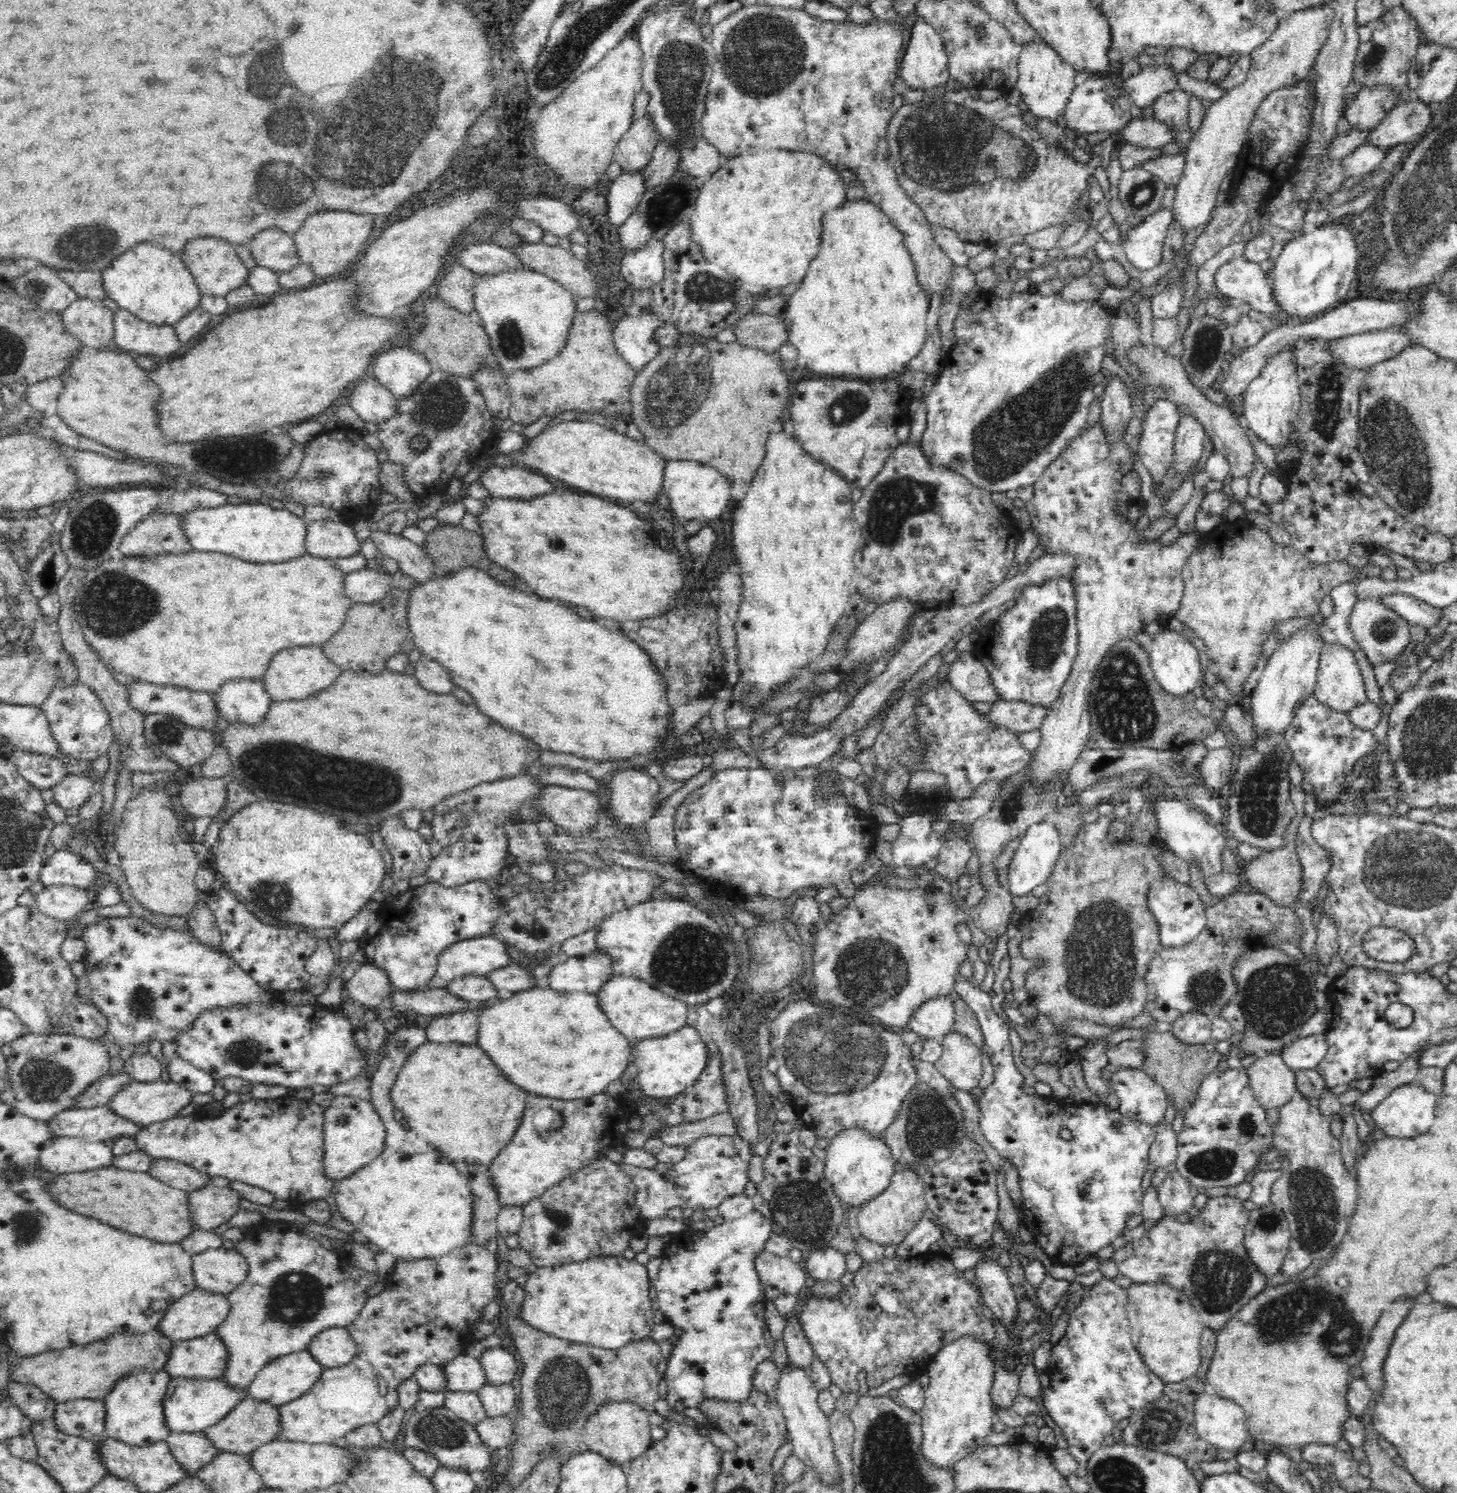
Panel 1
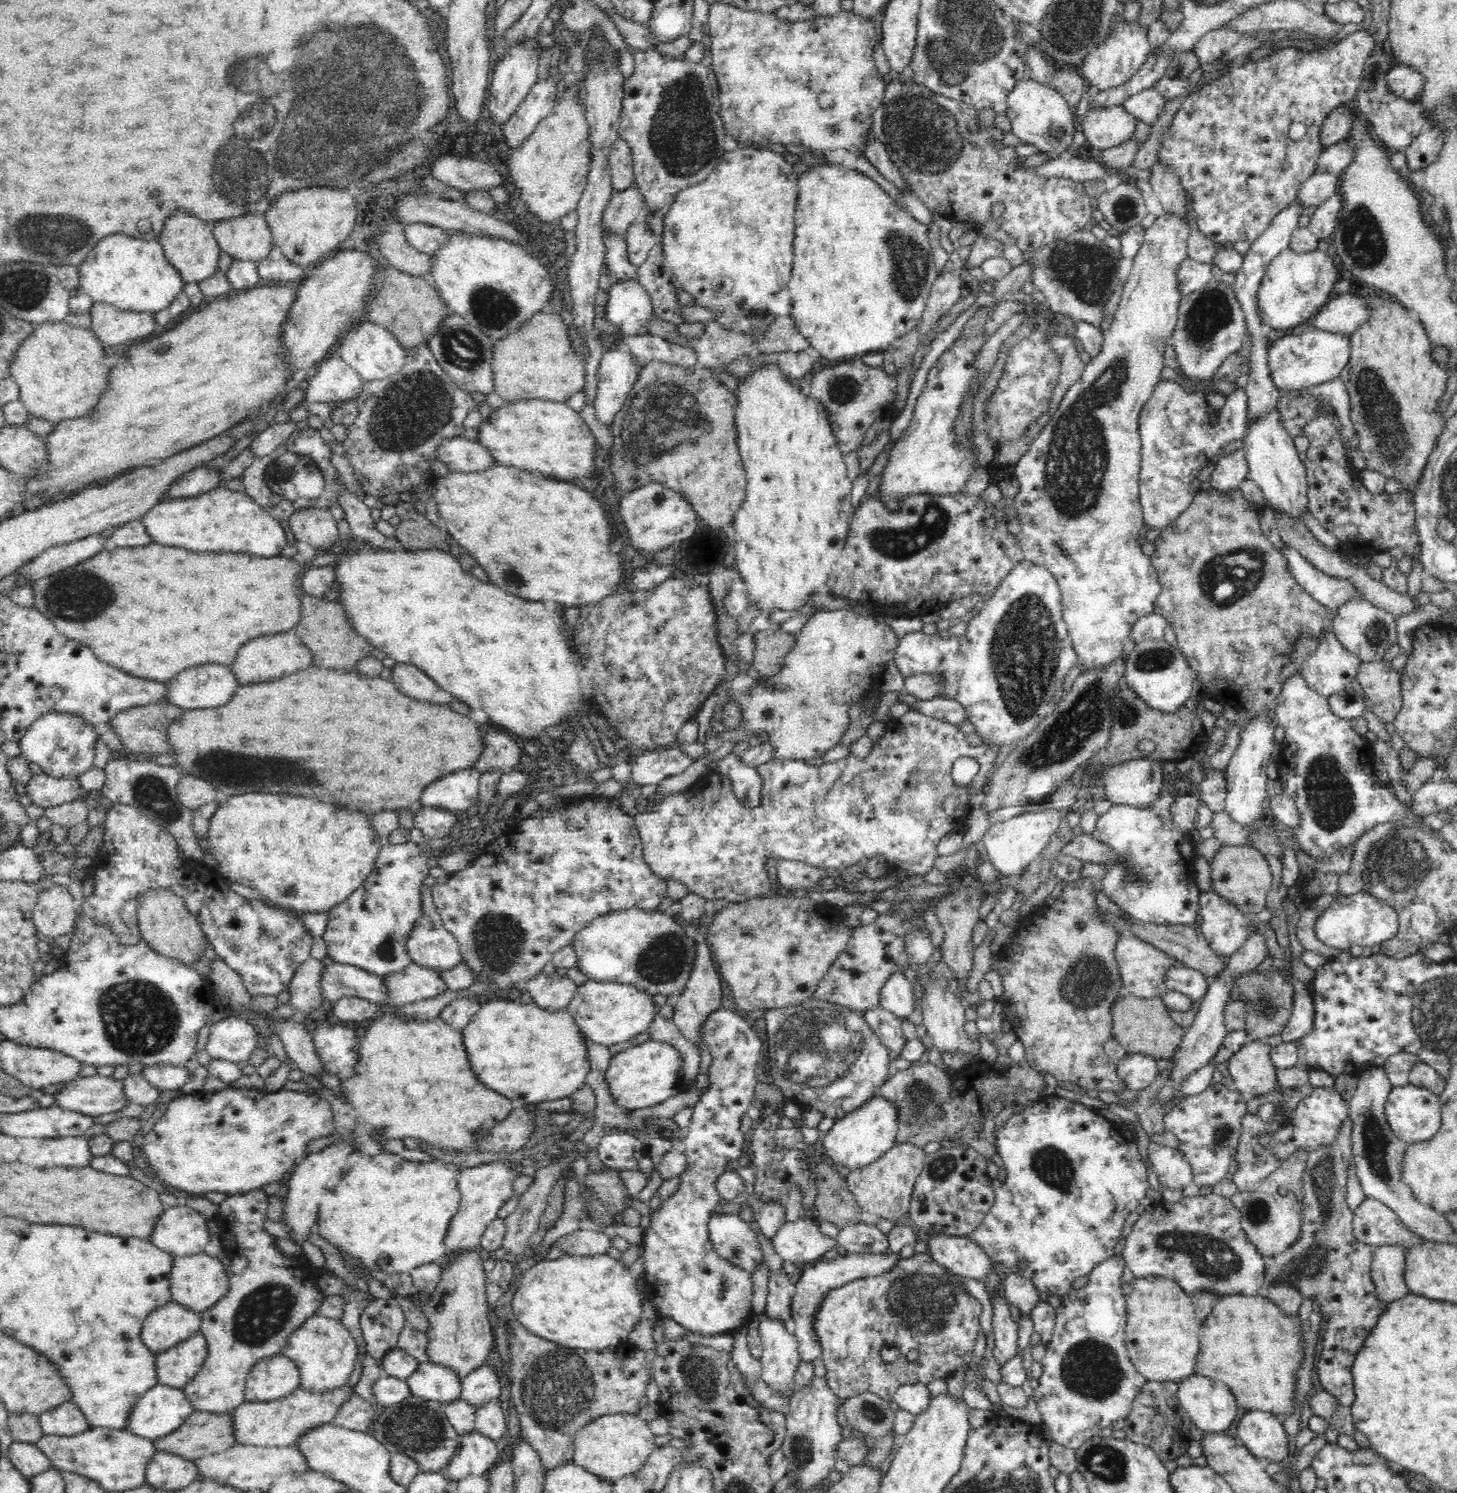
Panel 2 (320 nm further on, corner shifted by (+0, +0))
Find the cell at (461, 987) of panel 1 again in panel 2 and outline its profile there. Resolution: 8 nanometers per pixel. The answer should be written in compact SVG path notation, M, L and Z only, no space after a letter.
M416 963L401 973L384 977L384 981L389 990L389 1002L386 1002L384 1010L396 1010L408 1003L430 1000L451 990L439 971Z

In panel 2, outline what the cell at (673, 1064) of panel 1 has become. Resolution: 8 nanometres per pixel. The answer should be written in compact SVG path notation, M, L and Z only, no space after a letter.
M649 1040L628 1048L612 1058L607 1082L618 1103L632 1110L660 1104L683 1091L684 1062L682 1054L668 1042Z

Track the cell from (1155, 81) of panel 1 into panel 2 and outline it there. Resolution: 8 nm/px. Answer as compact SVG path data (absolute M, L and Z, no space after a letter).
M1153 88L1138 92L1138 94L1128 98L1124 106L1128 113L1132 114L1138 121L1147 125L1155 122L1169 102L1160 90Z

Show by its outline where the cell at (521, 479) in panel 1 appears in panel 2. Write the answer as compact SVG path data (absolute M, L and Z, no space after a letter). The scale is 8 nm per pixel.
M465 437L442 442L438 458L451 472L460 474L482 473L499 465L488 447Z

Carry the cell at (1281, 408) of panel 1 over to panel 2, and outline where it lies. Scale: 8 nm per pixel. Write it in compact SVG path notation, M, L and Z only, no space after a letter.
M1276 406L1261 417L1248 423L1243 438L1245 454L1250 478L1262 489L1265 503L1284 511L1292 517L1300 517L1307 508L1307 472L1305 464L1298 457L1294 437L1284 425L1284 417L1280 407Z

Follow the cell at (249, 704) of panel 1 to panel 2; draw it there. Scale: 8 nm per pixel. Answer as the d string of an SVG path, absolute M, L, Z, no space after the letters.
M198 666L168 682L169 702L185 710L218 709L228 705L242 685L226 666Z

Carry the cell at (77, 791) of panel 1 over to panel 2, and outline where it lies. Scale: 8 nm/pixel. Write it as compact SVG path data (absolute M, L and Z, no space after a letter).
M44 772L32 777L26 784L26 790L32 804L44 809L86 796L86 790L82 788L78 778L54 778Z

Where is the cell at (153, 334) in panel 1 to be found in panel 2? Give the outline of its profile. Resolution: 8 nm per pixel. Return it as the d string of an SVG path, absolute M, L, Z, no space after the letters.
M94 302L90 310L91 332L104 345L120 346L156 335L155 313L138 313L116 309L115 306Z

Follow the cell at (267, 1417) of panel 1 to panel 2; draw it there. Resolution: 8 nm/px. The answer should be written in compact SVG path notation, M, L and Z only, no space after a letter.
M197 1410L192 1417L186 1418L186 1422L178 1430L174 1430L172 1434L164 1438L154 1440L154 1443L156 1443L157 1450L170 1451L195 1461L210 1454L226 1452L239 1442L232 1411L213 1413Z

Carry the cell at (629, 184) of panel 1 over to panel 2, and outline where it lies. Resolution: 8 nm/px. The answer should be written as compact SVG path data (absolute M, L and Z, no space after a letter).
M610 229L603 230L605 270L614 273L618 281L637 276L637 267L629 261L626 238L625 233L614 233Z

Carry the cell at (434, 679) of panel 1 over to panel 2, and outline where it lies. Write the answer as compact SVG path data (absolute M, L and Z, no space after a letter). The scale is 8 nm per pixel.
M397 663L392 670L392 681L408 696L434 704L449 704L454 698L452 693L446 692L424 670L414 665Z

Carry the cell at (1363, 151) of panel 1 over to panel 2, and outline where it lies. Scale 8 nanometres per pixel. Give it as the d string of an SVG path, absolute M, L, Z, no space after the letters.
M1316 171L1301 184L1298 198L1305 207L1318 207L1340 190L1340 173Z

